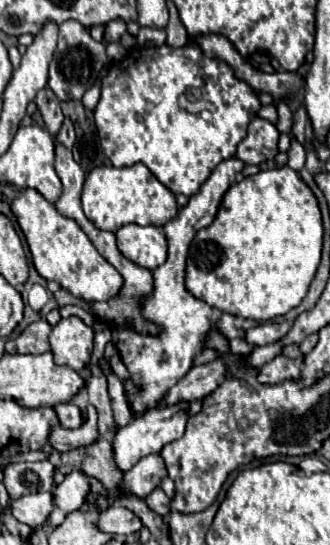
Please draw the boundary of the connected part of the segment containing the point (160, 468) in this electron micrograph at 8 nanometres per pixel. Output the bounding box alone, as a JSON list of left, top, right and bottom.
[122,453,168,497]

